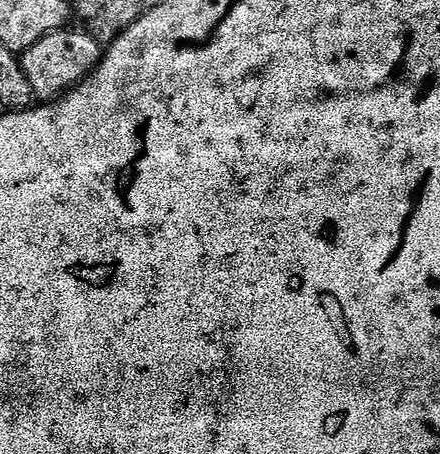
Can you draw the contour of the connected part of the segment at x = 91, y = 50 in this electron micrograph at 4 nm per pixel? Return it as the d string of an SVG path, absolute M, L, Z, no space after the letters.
M84 29L73 30L47 33L47 37L35 41L35 45L20 52L21 68L23 73L27 73L27 81L31 81L31 89L38 100L52 101L64 95L66 91L72 91L100 63L103 54L102 44L92 39L89 32Z

